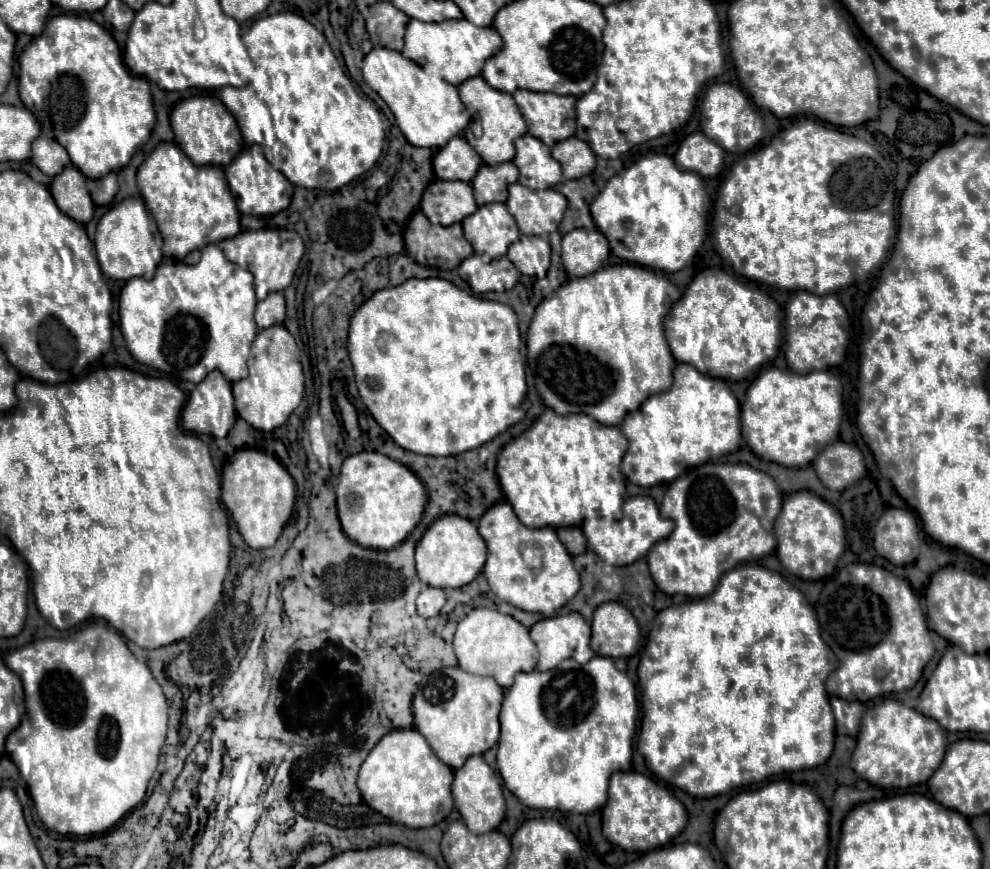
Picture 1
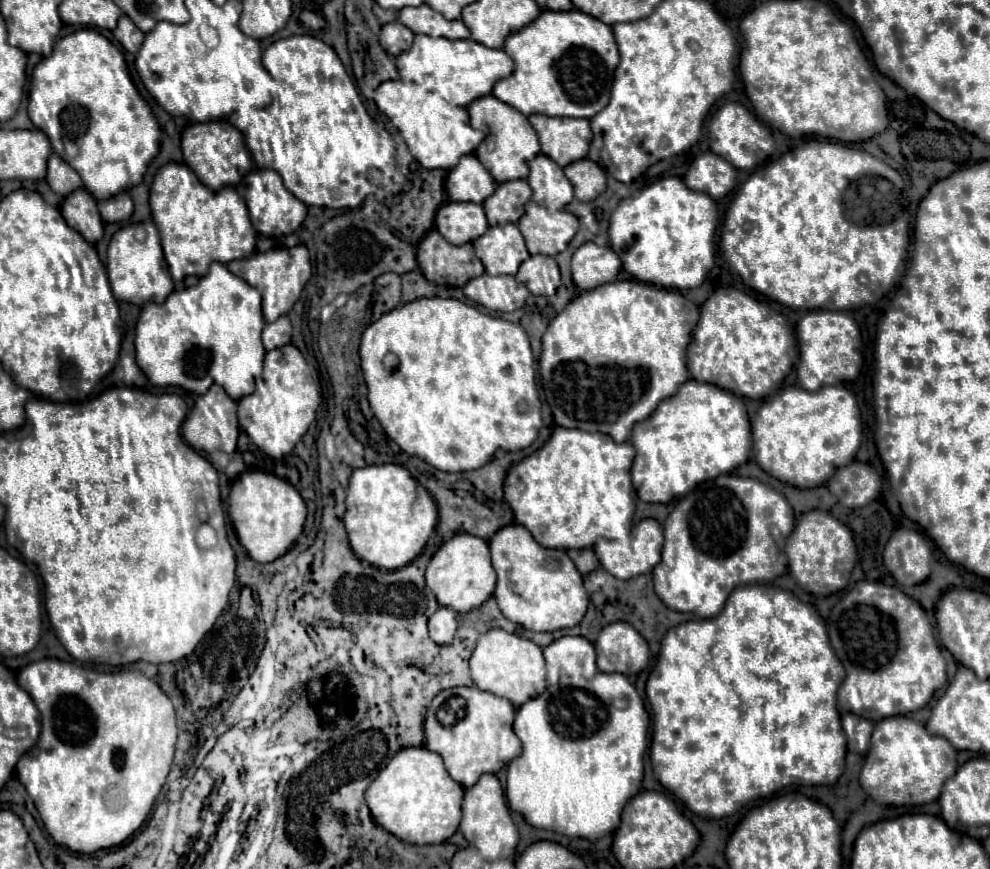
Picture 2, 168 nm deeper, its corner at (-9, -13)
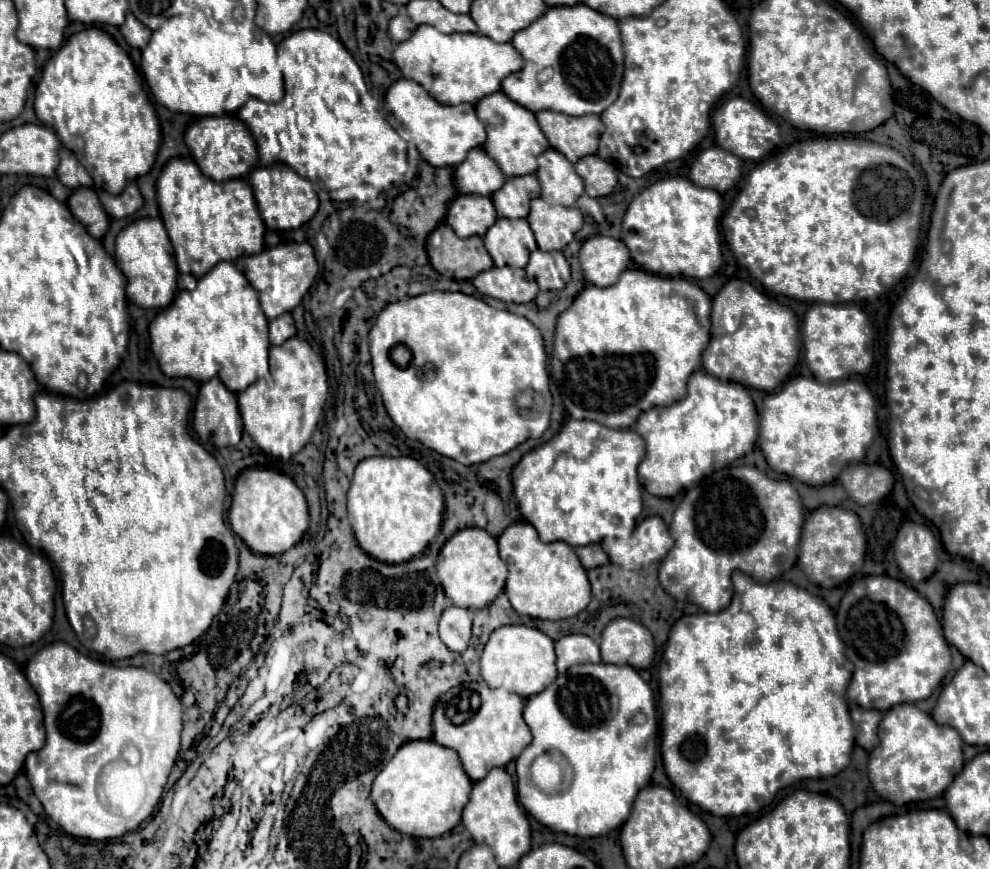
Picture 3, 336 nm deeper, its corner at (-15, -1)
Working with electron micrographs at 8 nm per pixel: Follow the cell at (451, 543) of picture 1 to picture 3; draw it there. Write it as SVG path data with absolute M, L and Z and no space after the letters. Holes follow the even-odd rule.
M469 527L457 531L443 545L437 559L437 577L445 589L445 595L451 599L453 605L465 609L485 609L503 591L507 579L507 565L499 557L497 539L491 537L485 529Z

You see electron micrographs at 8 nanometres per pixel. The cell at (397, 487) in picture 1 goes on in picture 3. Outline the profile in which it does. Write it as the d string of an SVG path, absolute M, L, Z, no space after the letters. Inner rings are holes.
M367 457L355 467L347 509L355 539L367 555L383 563L403 563L421 555L439 533L443 493L435 477L413 457Z

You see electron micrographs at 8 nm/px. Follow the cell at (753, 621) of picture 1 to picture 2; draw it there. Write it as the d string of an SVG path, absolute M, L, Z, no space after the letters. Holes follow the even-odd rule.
M767 583L743 585L733 589L733 593L725 603L725 609L717 617L679 623L677 627L669 629L663 637L657 665L649 673L647 687L645 687L647 699L651 703L651 713L653 713L653 741L651 741L649 757L651 757L655 779L665 789L669 789L675 797L679 797L693 813L707 819L729 817L745 803L759 797L767 797L789 785L833 785L843 773L845 753L847 753L845 733L841 727L837 699L835 699L837 687L841 685L843 679L845 679L845 669L841 661L837 661L829 645L825 621L821 619L821 615L813 605L809 607L799 601L793 593Z

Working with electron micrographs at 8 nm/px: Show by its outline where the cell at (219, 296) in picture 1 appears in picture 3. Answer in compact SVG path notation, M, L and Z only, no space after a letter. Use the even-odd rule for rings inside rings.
M221 261L219 265L215 265L215 269L203 275L197 281L195 291L181 291L175 301L153 319L153 323L149 325L149 335L151 349L159 361L159 367L169 377L189 377L203 383L217 375L223 385L227 385L227 389L239 393L247 389L247 385L269 373L267 319L259 305L259 293L229 261Z

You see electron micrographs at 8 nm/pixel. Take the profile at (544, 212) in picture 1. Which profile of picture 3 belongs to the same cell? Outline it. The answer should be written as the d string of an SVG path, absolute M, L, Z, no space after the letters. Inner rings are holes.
M537 197L531 201L531 213L527 221L541 251L563 251L581 229L583 215L577 207L549 205Z

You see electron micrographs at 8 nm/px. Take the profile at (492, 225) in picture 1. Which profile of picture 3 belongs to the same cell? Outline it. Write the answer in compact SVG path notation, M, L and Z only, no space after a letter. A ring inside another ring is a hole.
M497 219L497 223L485 233L483 239L495 267L525 267L529 261L529 255L537 249L537 243L527 219Z

